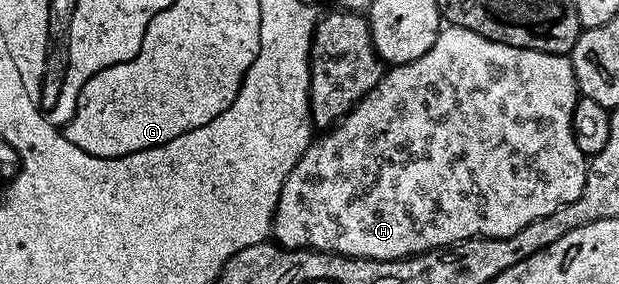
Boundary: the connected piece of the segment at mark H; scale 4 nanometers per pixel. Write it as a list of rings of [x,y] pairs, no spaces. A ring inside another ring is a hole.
[[[442,26],[435,37],[435,45],[431,45],[423,57],[415,57],[415,61],[410,63],[390,66],[375,87],[338,123],[322,130],[309,144],[303,157],[299,157],[295,169],[291,169],[283,181],[277,211],[273,214],[272,238],[282,247],[291,249],[333,251],[336,255],[368,259],[405,259],[408,255],[421,255],[425,251],[437,251],[440,247],[452,247],[464,239],[511,237],[511,233],[519,233],[523,225],[531,225],[531,221],[539,221],[539,217],[547,217],[547,213],[555,213],[555,209],[571,205],[571,201],[583,193],[587,156],[579,149],[579,145],[575,145],[575,133],[571,129],[571,117],[578,98],[573,60],[569,55],[512,47],[491,41],[479,33],[471,33],[471,29]]]

